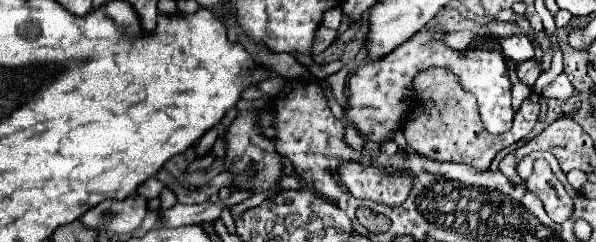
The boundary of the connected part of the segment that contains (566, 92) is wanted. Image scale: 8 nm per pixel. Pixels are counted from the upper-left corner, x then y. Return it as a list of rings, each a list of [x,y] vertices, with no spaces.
[[[561,73],[547,89],[545,89],[545,97],[559,97],[559,99],[569,99],[577,93],[577,89],[571,85],[571,81],[567,79],[565,73]]]

